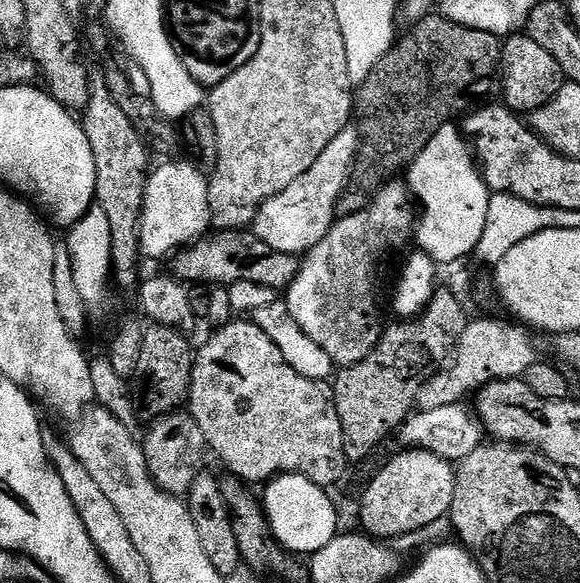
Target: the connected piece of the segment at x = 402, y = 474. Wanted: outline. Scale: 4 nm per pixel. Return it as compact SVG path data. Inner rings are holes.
M401 449L394 459L389 459L381 467L381 472L370 481L361 495L361 527L364 534L377 541L392 541L407 533L415 533L423 529L423 525L431 525L431 521L446 518L451 509L451 497L455 497L454 464L430 451L420 449Z

